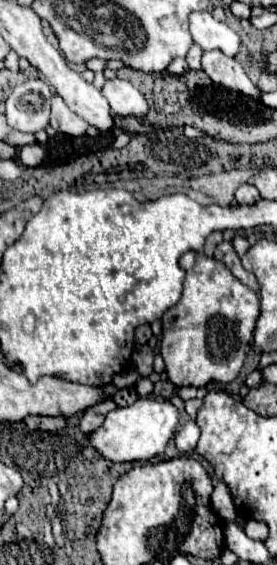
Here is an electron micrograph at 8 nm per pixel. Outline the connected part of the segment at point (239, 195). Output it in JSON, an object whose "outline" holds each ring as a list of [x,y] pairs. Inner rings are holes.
{"outline":[[[241,185],[235,193],[235,199],[241,205],[251,205],[251,203],[257,203],[261,197],[259,197],[259,191],[253,185]]]}

